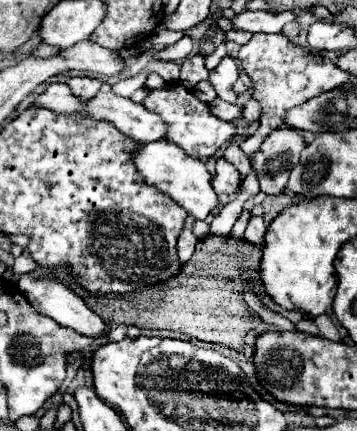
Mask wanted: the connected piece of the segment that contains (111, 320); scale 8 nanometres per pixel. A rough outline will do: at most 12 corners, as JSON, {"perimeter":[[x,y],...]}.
{"perimeter":[[197,242],[179,276],[127,294],[89,296],[109,328],[179,330],[243,348],[261,318],[241,270],[261,248]]}

